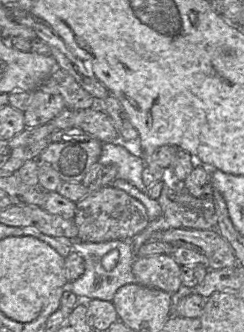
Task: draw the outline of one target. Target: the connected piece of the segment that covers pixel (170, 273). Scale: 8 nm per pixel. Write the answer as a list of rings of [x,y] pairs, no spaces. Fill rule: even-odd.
[[[171,255],[136,257],[132,272],[138,284],[169,294],[174,294],[182,286],[181,266]]]

